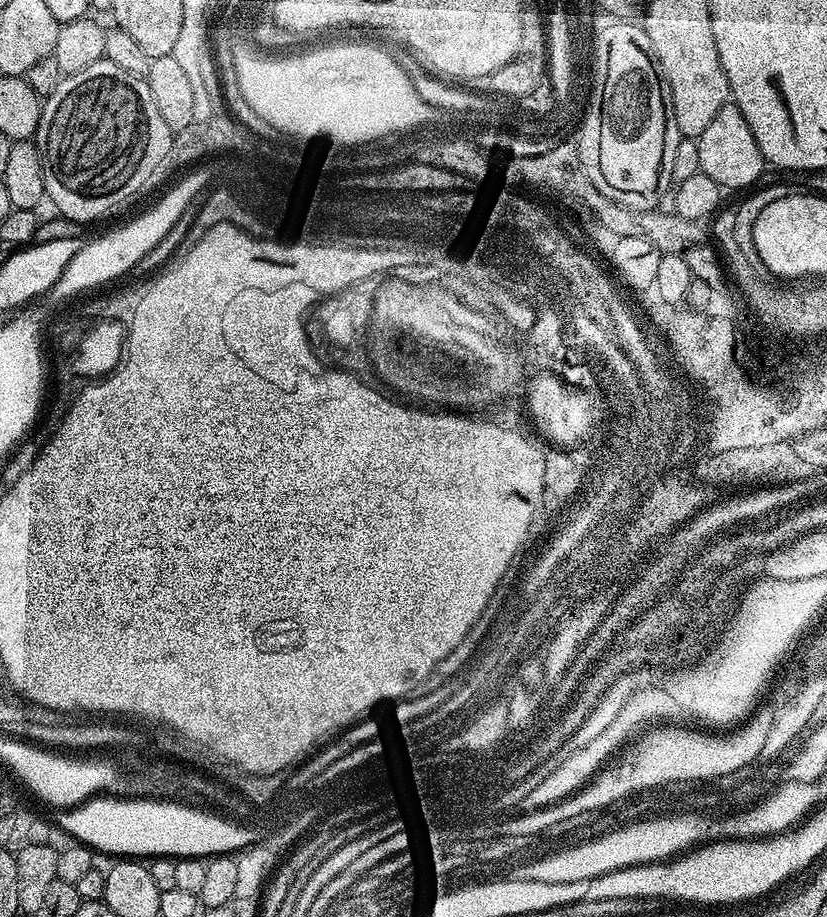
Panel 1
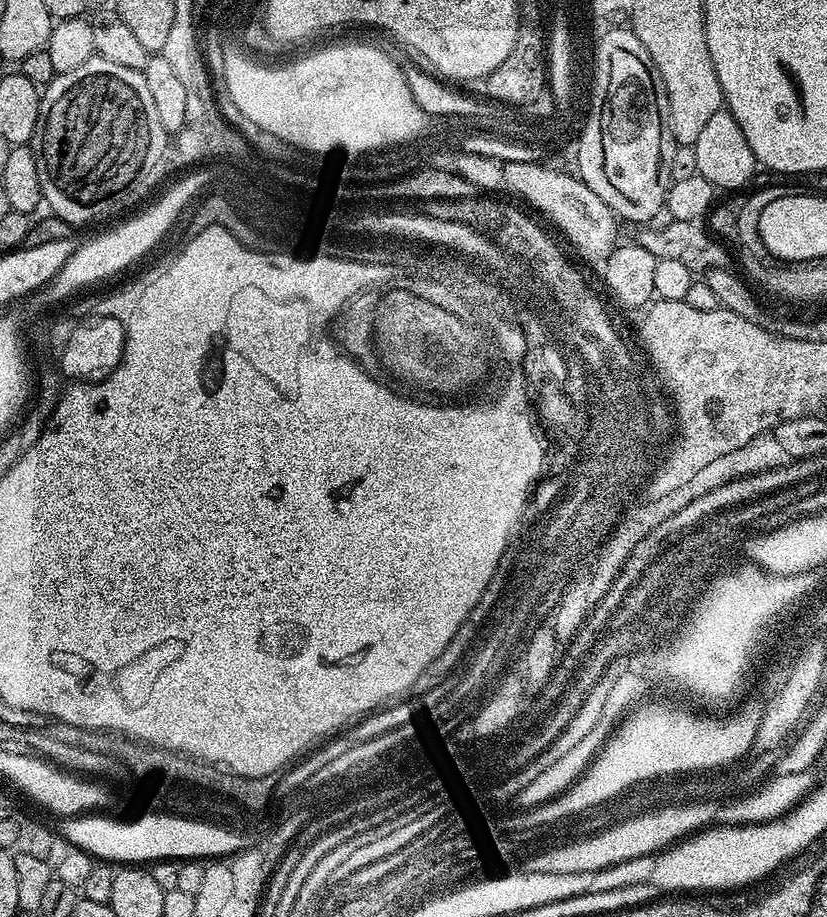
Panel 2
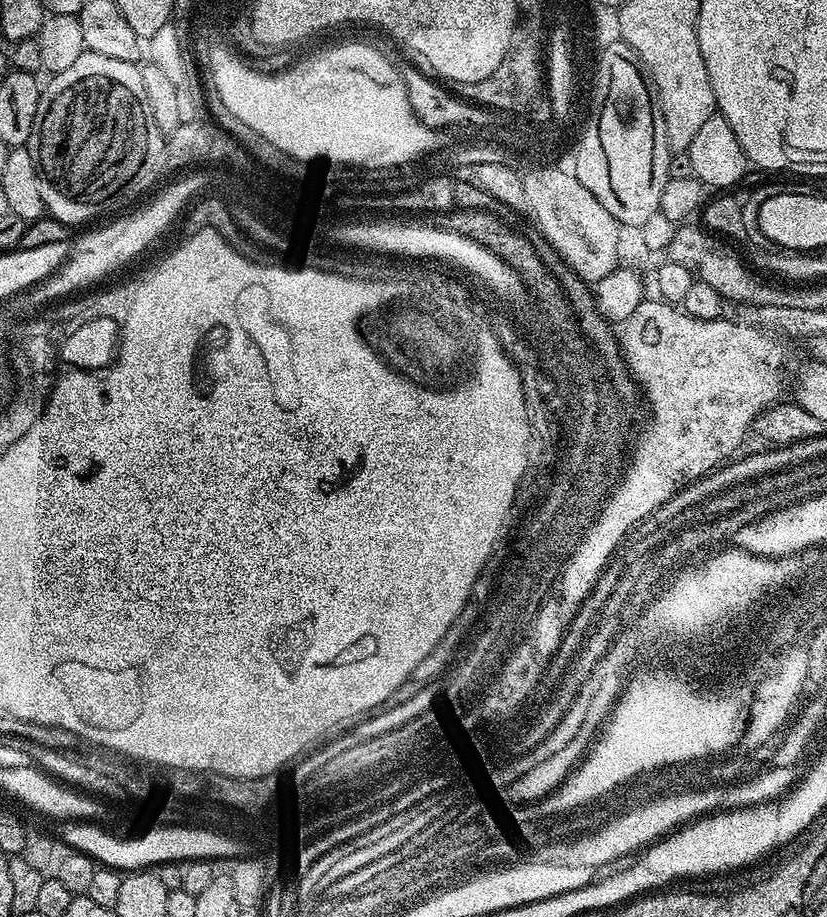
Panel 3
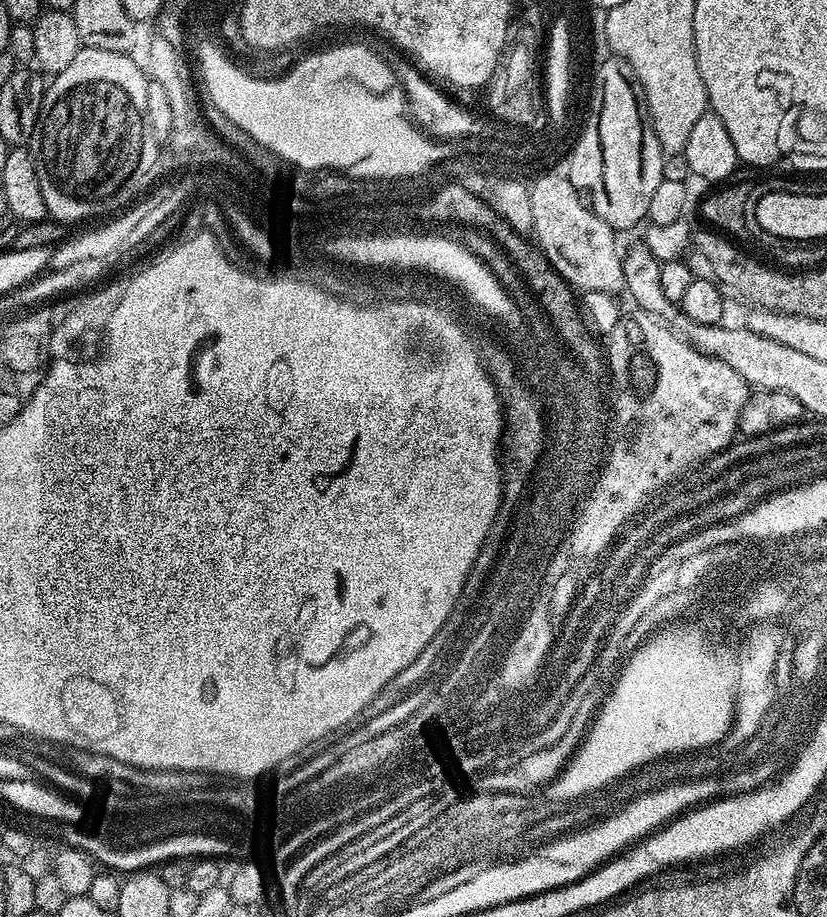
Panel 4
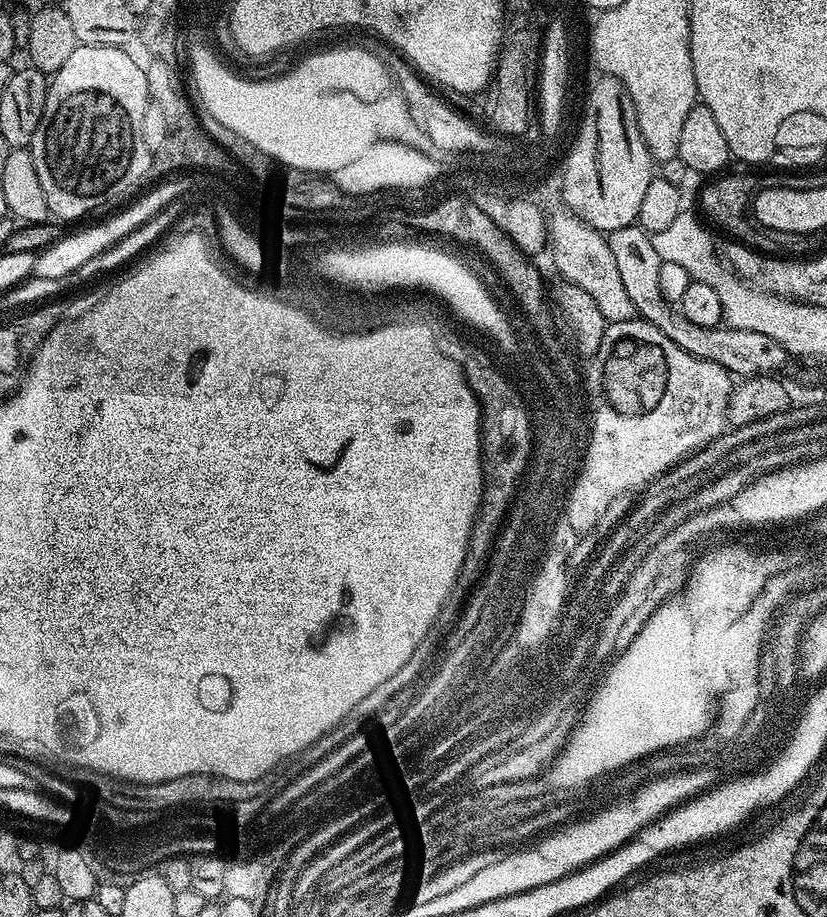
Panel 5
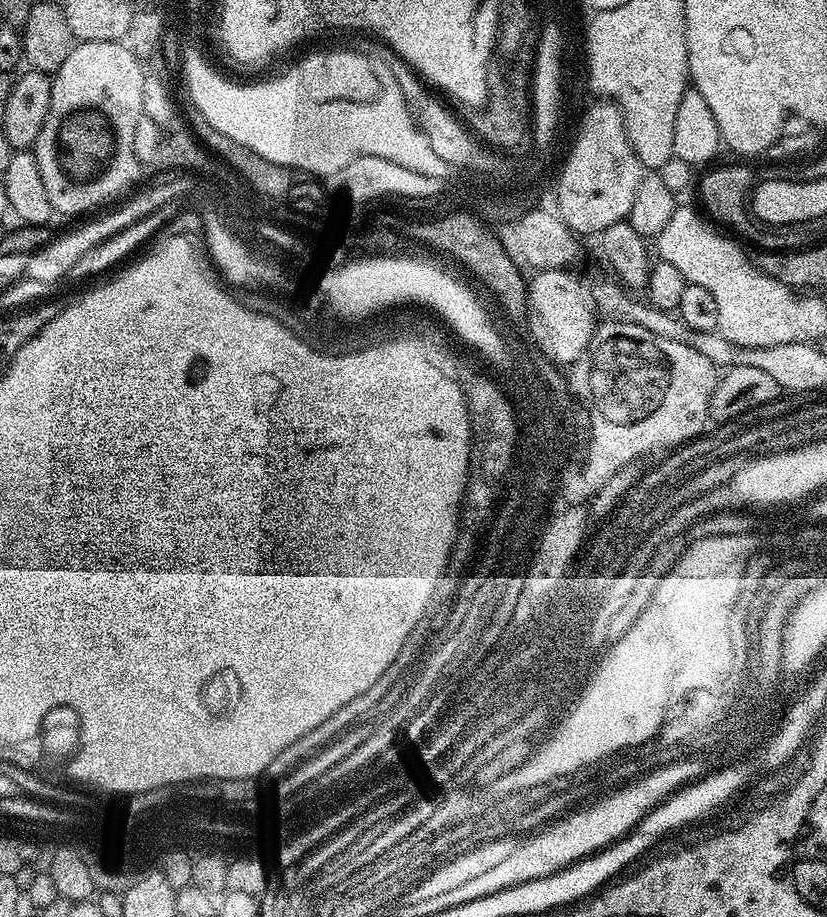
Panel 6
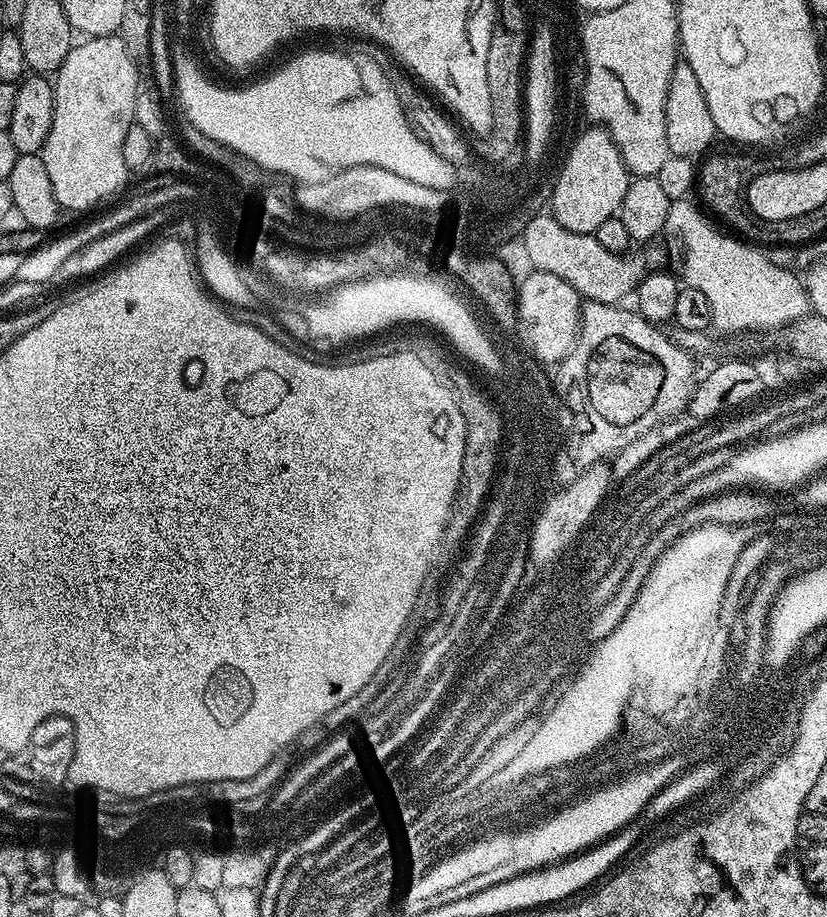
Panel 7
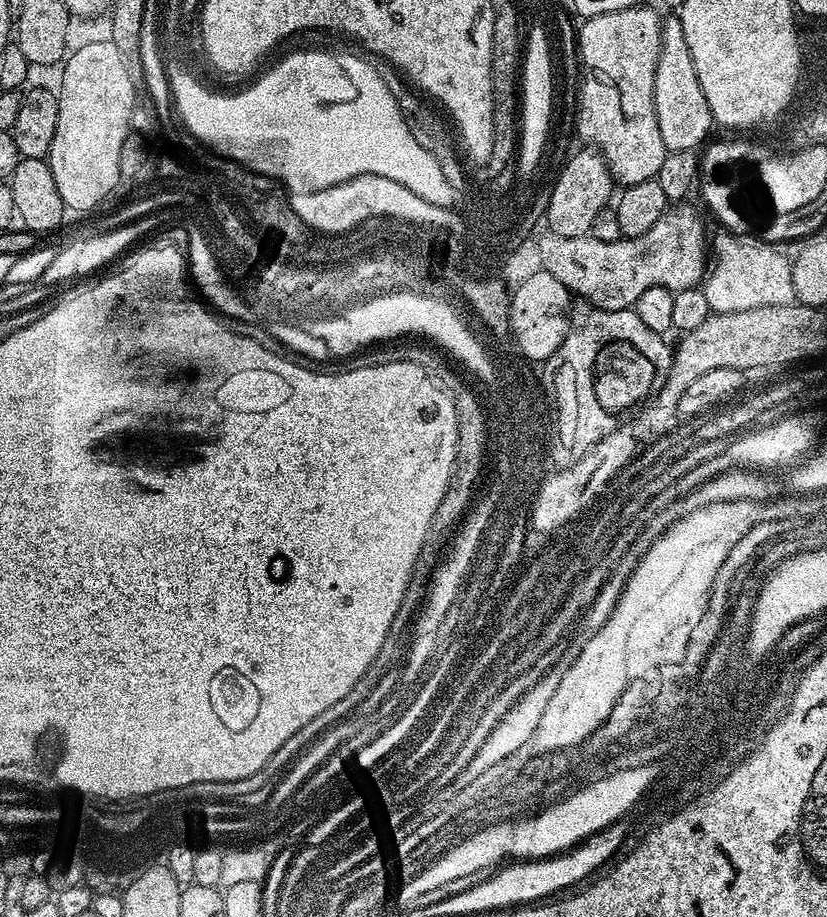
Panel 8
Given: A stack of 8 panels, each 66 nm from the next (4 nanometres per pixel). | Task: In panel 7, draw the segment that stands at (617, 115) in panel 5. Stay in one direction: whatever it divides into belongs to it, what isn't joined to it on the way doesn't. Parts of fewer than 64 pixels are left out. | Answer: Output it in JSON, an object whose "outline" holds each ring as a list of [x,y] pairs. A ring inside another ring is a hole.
{"outline":[[[588,132],[587,136],[577,144],[572,152],[572,159],[559,179],[550,201],[550,214],[559,224],[566,226],[568,232],[586,232],[594,234],[606,218],[617,215],[622,206],[622,198],[626,198],[626,190],[630,183],[630,173],[624,164],[622,154],[612,148],[607,136],[603,132]]]}

